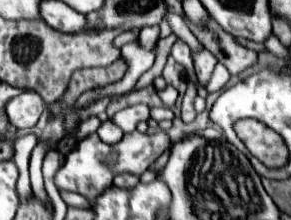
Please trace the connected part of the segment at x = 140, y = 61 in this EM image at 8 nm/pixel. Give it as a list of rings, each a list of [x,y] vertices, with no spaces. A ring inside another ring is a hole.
[[[135,42],[125,44],[121,48],[121,54],[127,60],[127,72],[125,72],[125,76],[119,82],[115,82],[115,84],[107,84],[107,86],[99,86],[99,88],[87,90],[85,94],[79,96],[79,100],[75,102],[75,108],[83,108],[85,104],[93,102],[97,98],[113,98],[113,96],[129,94],[135,88],[135,84],[141,78],[141,74],[147,72],[153,66],[153,60],[155,60],[155,54],[151,50],[143,50]]]

